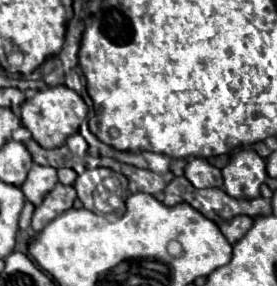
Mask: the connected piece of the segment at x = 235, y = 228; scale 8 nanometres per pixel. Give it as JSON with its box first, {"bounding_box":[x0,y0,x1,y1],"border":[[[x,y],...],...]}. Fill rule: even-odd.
{"bounding_box":[220,214,252,244],"border":[[[244,214],[242,216],[236,216],[236,218],[232,218],[232,220],[228,220],[226,224],[220,226],[222,234],[226,236],[226,240],[230,244],[238,242],[250,228],[252,228],[252,218],[250,216],[244,216]]]}

